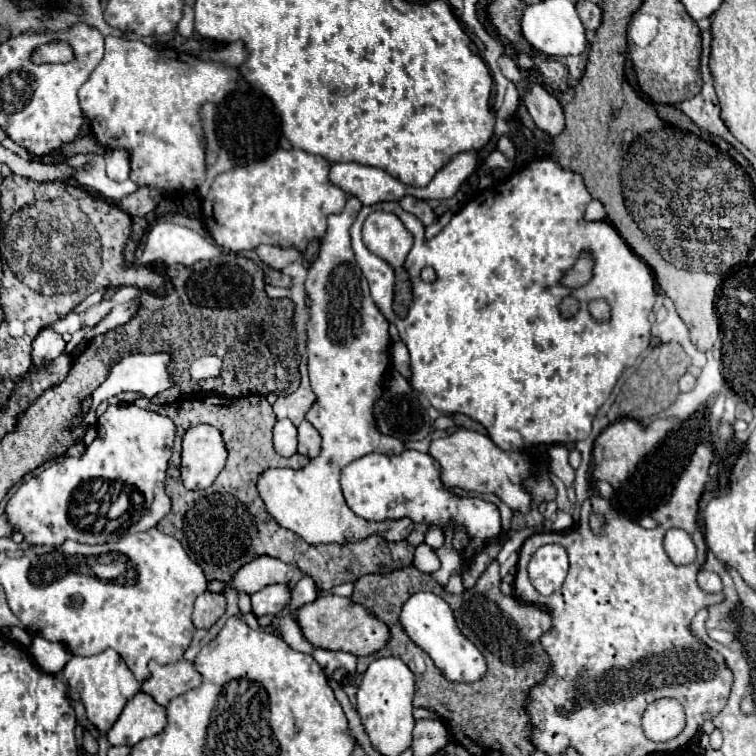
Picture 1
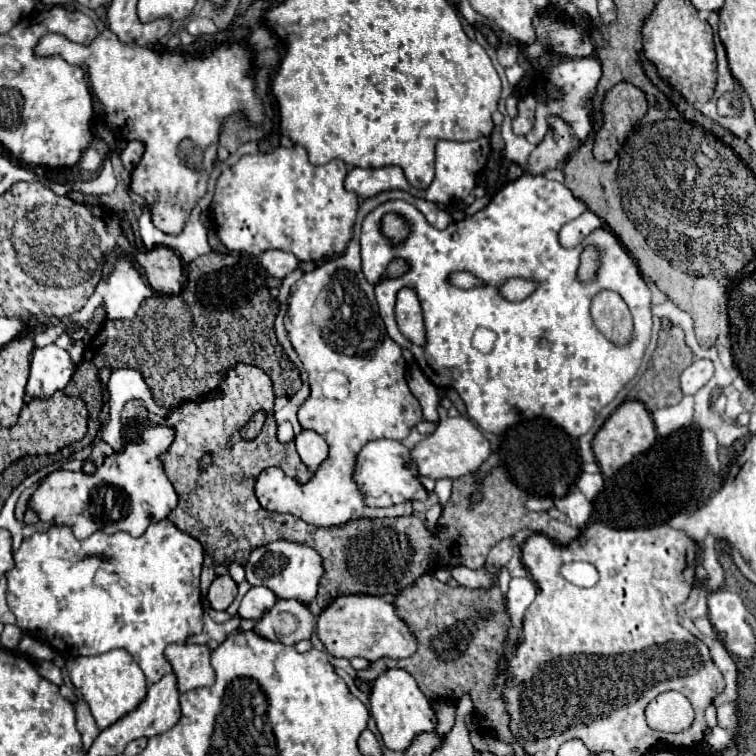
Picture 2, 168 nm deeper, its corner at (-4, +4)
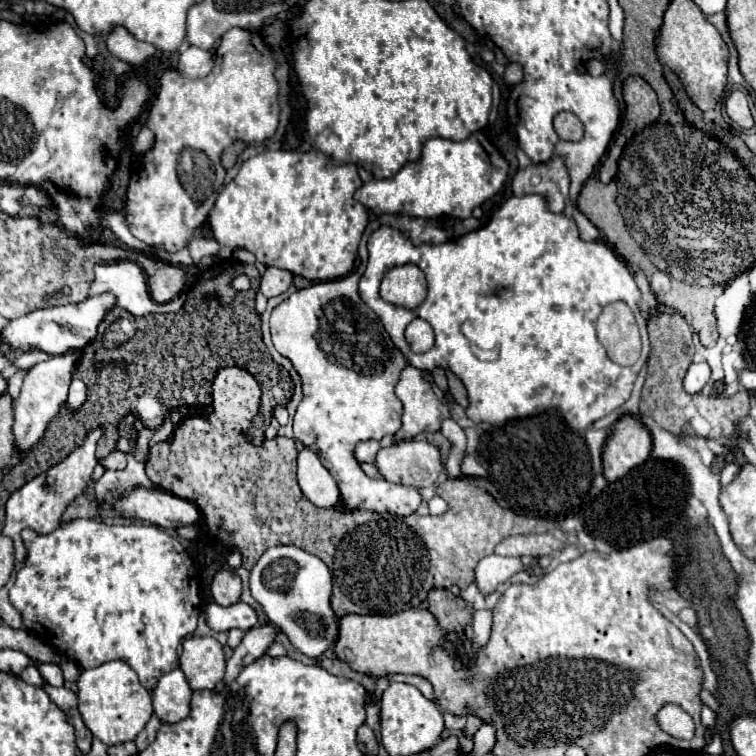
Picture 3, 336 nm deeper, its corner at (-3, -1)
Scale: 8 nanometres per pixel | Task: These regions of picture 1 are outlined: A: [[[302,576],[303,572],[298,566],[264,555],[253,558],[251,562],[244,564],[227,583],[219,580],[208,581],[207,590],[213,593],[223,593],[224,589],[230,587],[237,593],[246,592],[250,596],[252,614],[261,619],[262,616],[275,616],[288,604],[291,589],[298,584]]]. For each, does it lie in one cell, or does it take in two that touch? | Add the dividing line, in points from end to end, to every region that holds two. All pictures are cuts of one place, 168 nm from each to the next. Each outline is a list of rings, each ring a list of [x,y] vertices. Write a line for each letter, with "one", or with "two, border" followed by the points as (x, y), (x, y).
A: two, border (290, 589), (283, 583), (272, 583), (259, 591), (247, 594)

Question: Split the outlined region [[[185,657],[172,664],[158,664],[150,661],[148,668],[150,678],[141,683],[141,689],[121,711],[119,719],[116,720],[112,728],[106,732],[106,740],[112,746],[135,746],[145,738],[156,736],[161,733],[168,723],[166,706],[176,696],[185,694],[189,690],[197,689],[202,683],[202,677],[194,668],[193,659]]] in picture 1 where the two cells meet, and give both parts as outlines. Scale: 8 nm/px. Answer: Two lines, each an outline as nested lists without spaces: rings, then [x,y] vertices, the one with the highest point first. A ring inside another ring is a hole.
[[[185,657],[172,664],[158,664],[150,661],[150,678],[141,683],[140,691],[150,694],[161,706],[168,706],[176,696],[197,689],[202,677],[194,668],[193,659]]]
[[[139,691],[121,711],[119,719],[106,732],[112,746],[135,746],[145,738],[161,733],[168,723],[166,707],[161,706],[150,694]]]

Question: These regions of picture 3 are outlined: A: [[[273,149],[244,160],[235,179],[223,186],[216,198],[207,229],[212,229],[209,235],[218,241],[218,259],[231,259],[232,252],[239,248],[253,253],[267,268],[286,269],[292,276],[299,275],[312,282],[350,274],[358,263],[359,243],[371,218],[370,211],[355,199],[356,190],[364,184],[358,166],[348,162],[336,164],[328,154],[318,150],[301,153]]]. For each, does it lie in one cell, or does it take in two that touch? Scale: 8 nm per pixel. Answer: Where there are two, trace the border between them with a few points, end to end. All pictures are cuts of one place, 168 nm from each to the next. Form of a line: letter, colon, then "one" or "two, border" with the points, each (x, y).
A: one

